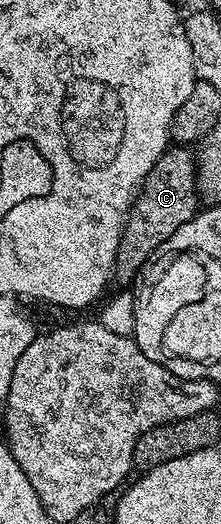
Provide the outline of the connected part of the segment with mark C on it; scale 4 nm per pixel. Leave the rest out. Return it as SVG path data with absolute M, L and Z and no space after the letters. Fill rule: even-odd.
M169 147L158 159L158 163L154 163L154 167L150 171L150 175L146 175L144 182L140 184L140 191L136 194L135 201L132 202L132 210L128 213L128 219L124 223L124 233L120 236L120 250L116 256L116 268L114 270L115 280L127 281L127 283L132 283L136 280L137 273L143 268L147 260L154 255L160 244L166 243L166 239L170 239L170 235L174 235L174 231L178 231L178 227L182 227L182 223L190 223L190 219L195 217L198 210L201 208L202 202L200 197L196 193L196 159L193 150L188 147Z

